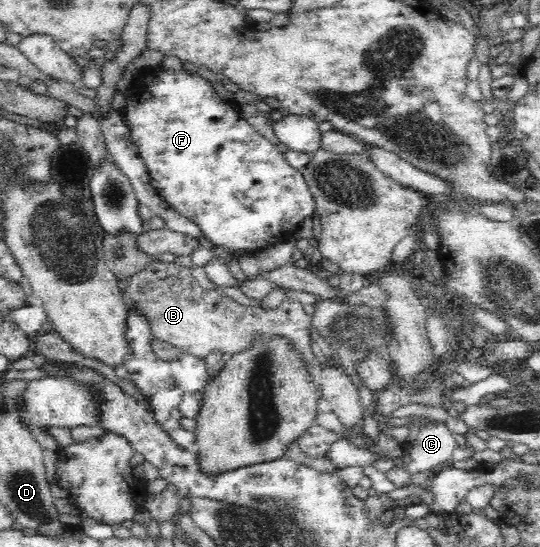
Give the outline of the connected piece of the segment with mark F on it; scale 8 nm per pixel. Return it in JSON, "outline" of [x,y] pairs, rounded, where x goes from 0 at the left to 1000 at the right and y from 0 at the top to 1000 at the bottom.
{"outline":[[[296,122],[276,124],[261,135],[261,141],[250,150],[250,165],[235,168],[233,183],[239,190],[231,197],[230,214],[241,234],[241,254],[256,271],[257,289],[267,296],[272,309],[276,335],[281,347],[300,367],[304,377],[324,386],[324,391],[339,395],[343,400],[354,402],[359,410],[376,420],[378,431],[396,448],[394,475],[378,486],[383,506],[406,523],[441,523],[435,505],[426,497],[422,483],[430,475],[437,475],[437,463],[443,466],[480,463],[509,448],[515,439],[528,431],[537,431],[550,422],[556,408],[567,397],[578,397],[585,382],[585,366],[572,347],[565,324],[556,309],[539,305],[528,291],[528,282],[504,263],[491,249],[485,249],[476,238],[457,223],[439,199],[439,190],[419,186],[398,168],[393,152],[380,144],[369,132],[354,135],[346,128],[302,128]]]}

